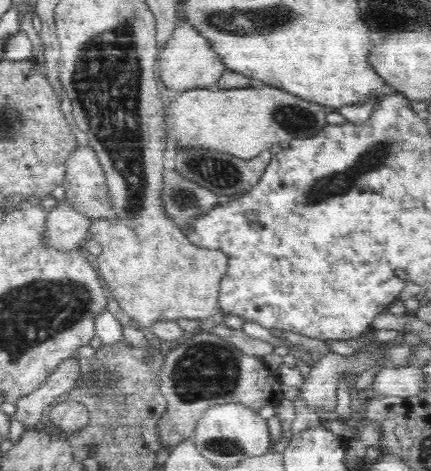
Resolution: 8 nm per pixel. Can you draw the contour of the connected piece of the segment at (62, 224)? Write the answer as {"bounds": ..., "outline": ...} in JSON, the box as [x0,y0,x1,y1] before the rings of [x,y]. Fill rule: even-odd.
{"bounds":[44,203,91,250],"outline":[[[60,203],[48,214],[44,242],[59,250],[71,250],[88,237],[91,222],[79,215],[69,203]]]}

